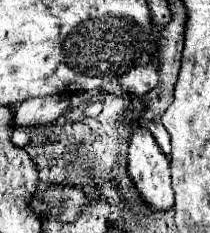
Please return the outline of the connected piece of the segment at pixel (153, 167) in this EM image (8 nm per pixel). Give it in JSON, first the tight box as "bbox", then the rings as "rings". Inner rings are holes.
{"bbox":[128,124,174,210],"rings":[[[136,124],[130,136],[130,150],[128,150],[128,172],[132,182],[136,184],[138,192],[142,194],[144,202],[148,202],[156,210],[170,208],[174,204],[174,190],[170,186],[170,160],[156,144],[152,132],[144,124]]]}

